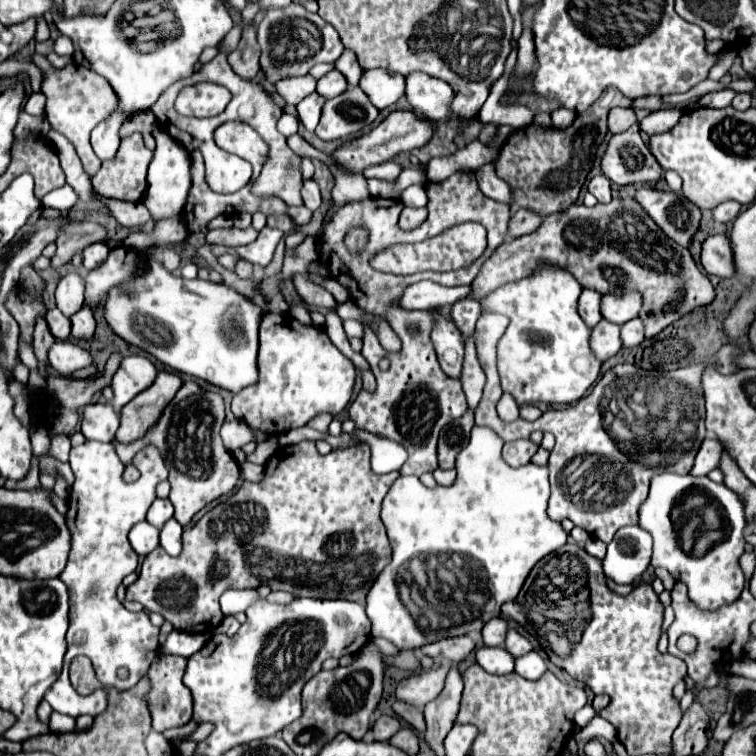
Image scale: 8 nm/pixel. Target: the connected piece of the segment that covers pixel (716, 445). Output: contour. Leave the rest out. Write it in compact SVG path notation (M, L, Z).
M706 436L706 440L702 442L702 446L700 446L698 454L696 454L696 460L694 460L694 466L692 466L690 474L694 474L694 476L708 476L710 470L718 468L720 454L722 454L720 440L712 438L712 436Z

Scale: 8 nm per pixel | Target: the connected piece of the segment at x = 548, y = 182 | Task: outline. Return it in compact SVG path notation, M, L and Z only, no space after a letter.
M608 88L592 108L576 116L574 124L564 130L538 128L530 124L512 132L500 148L494 170L502 180L510 184L514 192L514 202L522 208L532 208L542 216L564 212L568 206L572 206L578 200L580 188L592 168L596 148L602 144L608 132L608 112L616 106L632 106L632 100L622 96L614 88Z

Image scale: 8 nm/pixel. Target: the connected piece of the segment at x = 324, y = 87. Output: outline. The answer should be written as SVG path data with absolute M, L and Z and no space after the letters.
M332 70L332 72L328 72L326 76L322 76L322 78L318 80L316 92L318 92L320 96L324 96L324 98L330 100L330 98L346 92L346 78L344 78L338 70Z

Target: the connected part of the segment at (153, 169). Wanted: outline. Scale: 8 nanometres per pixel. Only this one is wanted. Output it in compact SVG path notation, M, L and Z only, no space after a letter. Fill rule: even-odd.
M154 130L152 132L156 138L156 150L152 156L152 162L148 166L148 188L144 194L144 204L150 210L150 214L154 216L154 220L158 218L170 218L170 216L178 216L186 204L186 196L192 184L192 176L190 176L190 152L178 142L174 140L168 132L164 130Z

